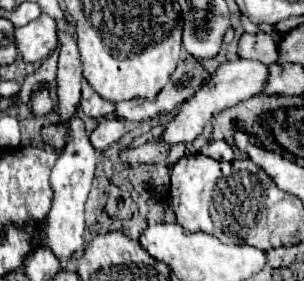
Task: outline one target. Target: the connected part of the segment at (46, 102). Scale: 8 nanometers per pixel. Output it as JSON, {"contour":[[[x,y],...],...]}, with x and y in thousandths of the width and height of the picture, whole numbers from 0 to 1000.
{"contour":[[[135,320],[102,342],[102,384],[115,406],[155,406],[174,391],[174,349],[161,342],[161,320]]]}

